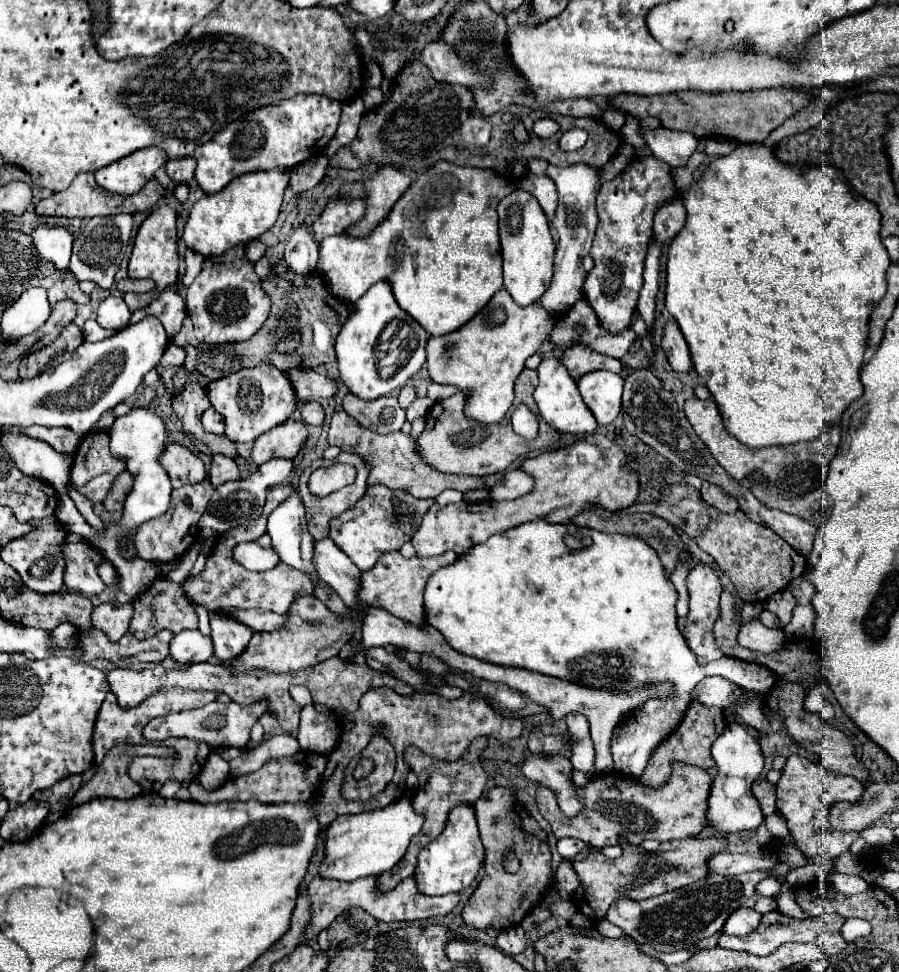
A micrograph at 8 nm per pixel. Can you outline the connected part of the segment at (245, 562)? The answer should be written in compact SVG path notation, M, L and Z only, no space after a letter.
M263 535L251 543L239 543L233 549L233 555L235 555L235 561L249 571L269 571L281 563L281 559L275 555L271 547L269 535Z

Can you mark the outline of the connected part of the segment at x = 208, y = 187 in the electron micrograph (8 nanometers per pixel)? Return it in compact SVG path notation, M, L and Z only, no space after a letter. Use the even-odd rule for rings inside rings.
M295 95L271 107L259 107L255 115L245 115L229 123L209 143L195 151L197 169L195 179L205 193L221 191L231 179L257 171L283 167L291 169L311 157L323 155L327 143L333 139L341 119L341 103L321 95Z

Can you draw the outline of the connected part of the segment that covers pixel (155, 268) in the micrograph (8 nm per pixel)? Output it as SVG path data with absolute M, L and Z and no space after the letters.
M161 205L157 209L153 209L153 213L143 221L143 225L137 231L135 237L135 245L133 245L133 253L129 259L129 277L131 279L151 279L155 281L155 289L147 291L147 293L125 293L125 303L131 311L143 309L147 307L165 287L173 285L179 277L179 255L177 255L177 229L175 229L175 221L177 221L177 211L171 205Z

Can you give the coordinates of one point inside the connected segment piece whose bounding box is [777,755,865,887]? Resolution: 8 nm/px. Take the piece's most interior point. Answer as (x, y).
(806, 791)

